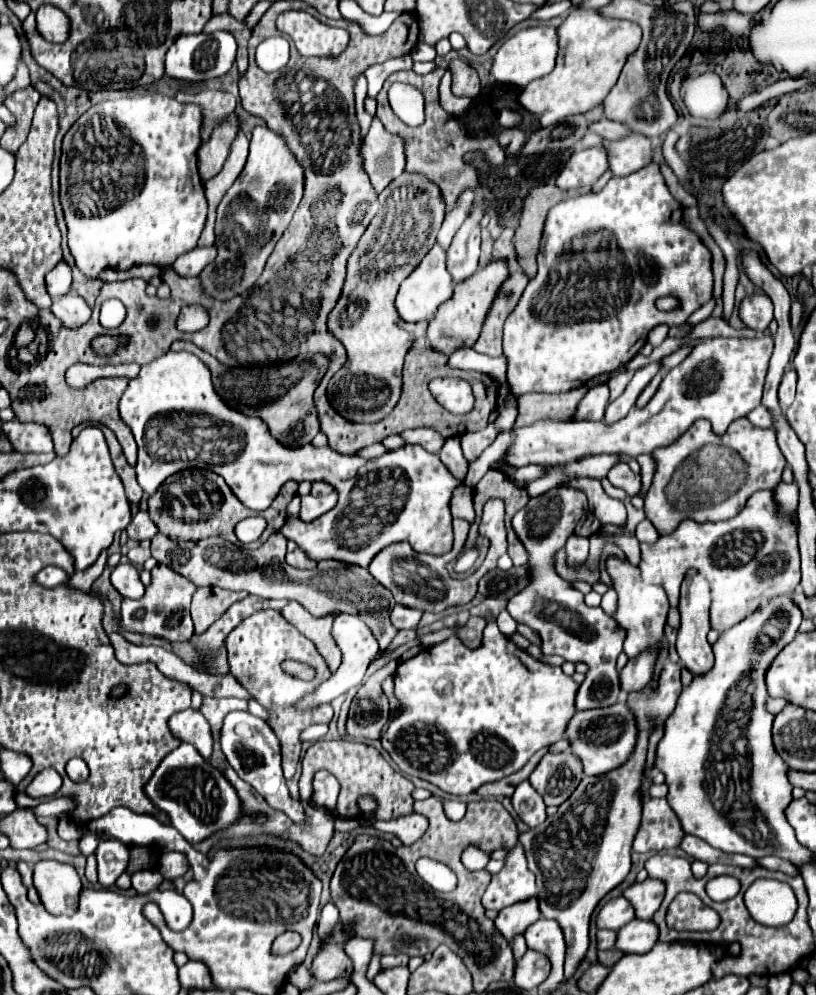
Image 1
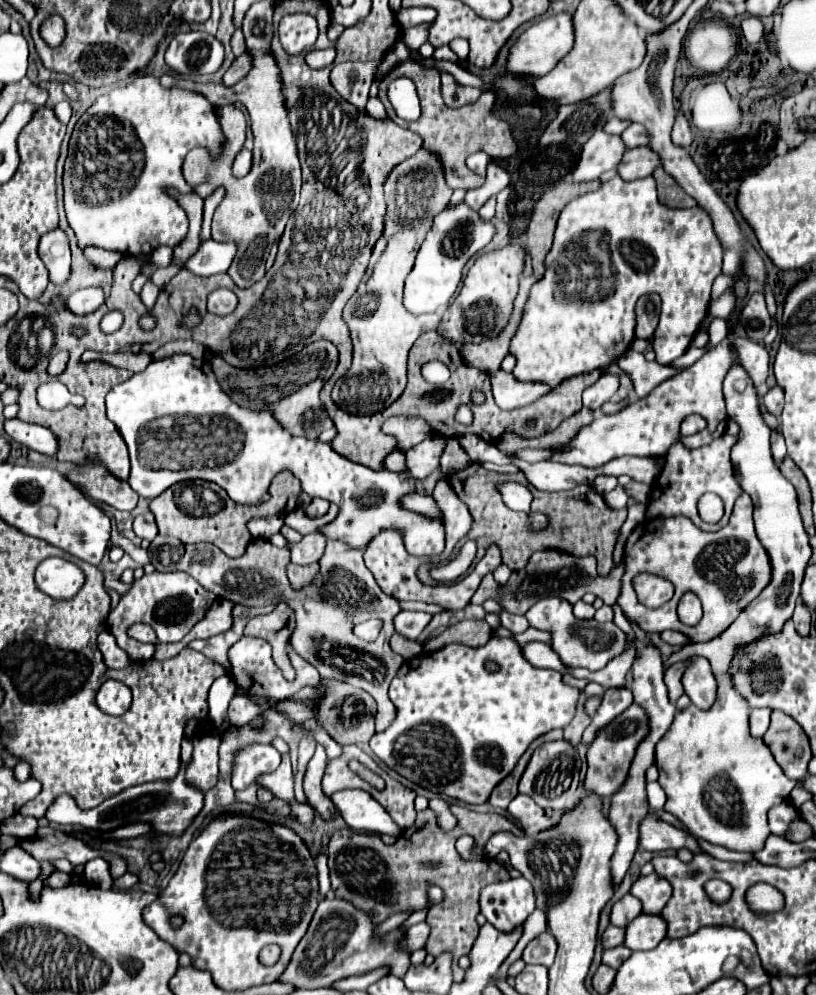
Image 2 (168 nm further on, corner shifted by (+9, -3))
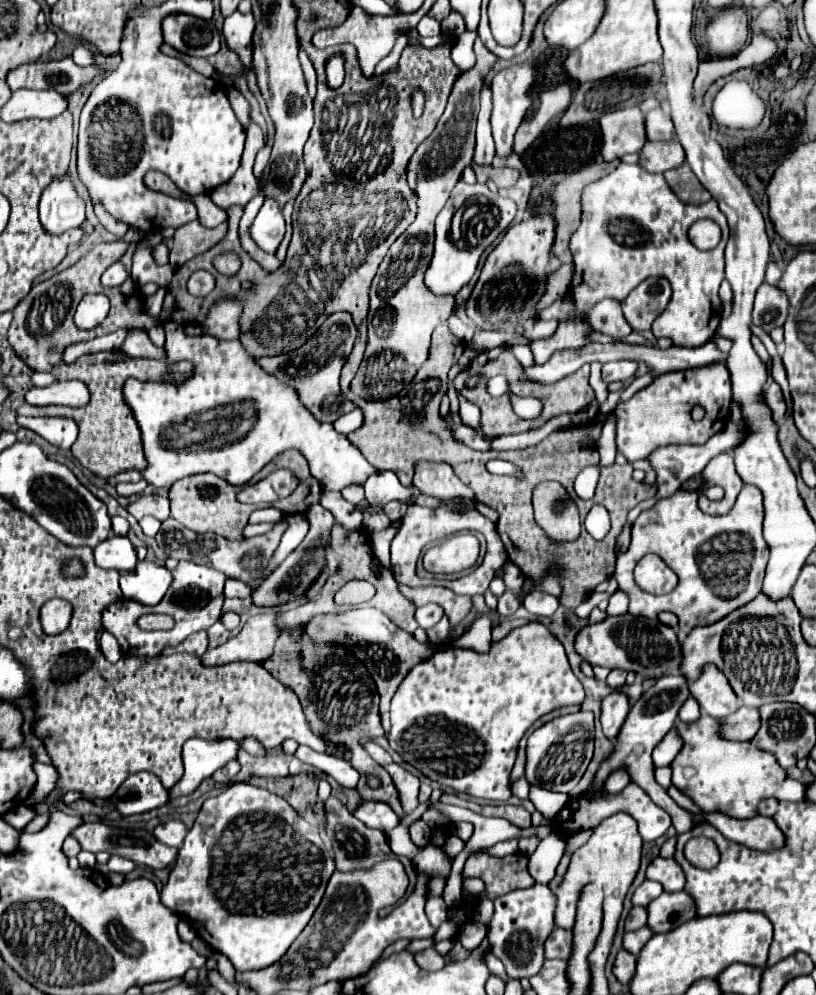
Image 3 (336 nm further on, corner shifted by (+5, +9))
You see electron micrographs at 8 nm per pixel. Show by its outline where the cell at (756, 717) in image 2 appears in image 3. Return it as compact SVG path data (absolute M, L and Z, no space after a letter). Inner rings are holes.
M739 707L735 715L729 715L719 725L719 735L733 741L749 741L759 729L759 713L755 707Z

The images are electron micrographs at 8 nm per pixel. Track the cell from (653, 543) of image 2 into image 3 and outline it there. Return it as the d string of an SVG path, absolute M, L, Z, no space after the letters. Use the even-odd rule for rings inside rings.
M745 485L733 509L719 517L705 515L697 507L697 499L697 491L679 489L675 495L659 499L651 509L643 511L631 527L631 545L617 557L617 569L613 575L619 587L631 595L631 615L655 619L659 611L671 611L679 617L681 635L687 635L697 625L711 625L723 619L759 595L769 561L769 547L761 535L765 515L763 495L757 487ZM647 553L659 555L679 577L675 591L669 595L649 595L635 583L633 567Z

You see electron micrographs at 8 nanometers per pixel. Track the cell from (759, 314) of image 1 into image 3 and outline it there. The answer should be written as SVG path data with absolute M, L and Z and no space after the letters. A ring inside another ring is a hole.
M763 283L755 297L755 309L753 309L753 325L761 327L765 333L769 333L775 327L783 327L789 315L789 299L787 295L769 283Z

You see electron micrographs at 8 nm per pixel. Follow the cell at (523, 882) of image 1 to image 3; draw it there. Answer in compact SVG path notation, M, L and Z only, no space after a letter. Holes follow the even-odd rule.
M535 883L529 889L511 891L495 899L493 917L487 923L487 941L497 959L503 961L509 979L529 979L543 969L545 949L543 943L555 929L555 907L557 899L547 885Z

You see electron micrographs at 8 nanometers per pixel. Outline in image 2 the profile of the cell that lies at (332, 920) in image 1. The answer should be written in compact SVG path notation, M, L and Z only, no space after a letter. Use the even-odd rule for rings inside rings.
M325 850L321 851L317 861L316 867L318 871L319 891L323 896L325 896L326 893L331 890L330 872Z

